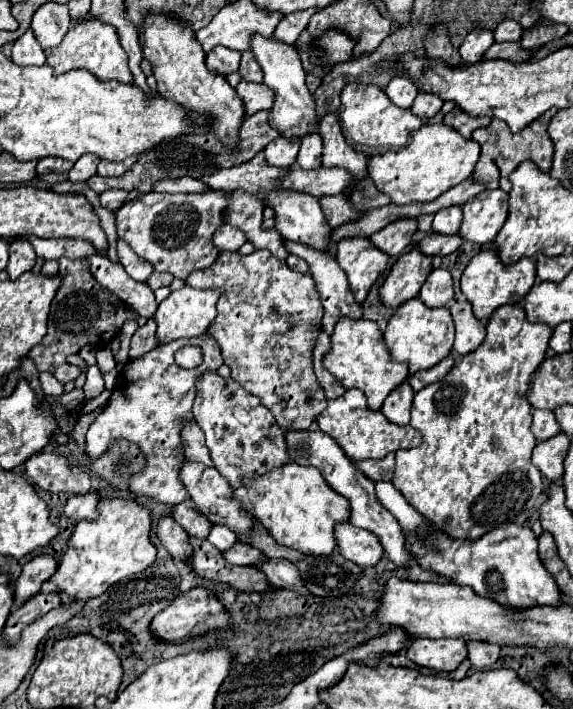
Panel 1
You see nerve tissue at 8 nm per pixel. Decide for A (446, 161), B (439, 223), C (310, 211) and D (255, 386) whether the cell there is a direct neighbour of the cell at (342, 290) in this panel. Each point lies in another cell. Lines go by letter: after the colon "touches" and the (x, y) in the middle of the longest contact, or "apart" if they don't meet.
A: apart
B: apart
C: touches (307, 245)
D: touches (319, 298)

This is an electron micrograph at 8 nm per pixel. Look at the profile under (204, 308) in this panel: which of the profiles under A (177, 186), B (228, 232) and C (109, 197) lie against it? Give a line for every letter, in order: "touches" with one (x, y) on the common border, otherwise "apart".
A: apart
B: apart
C: apart

